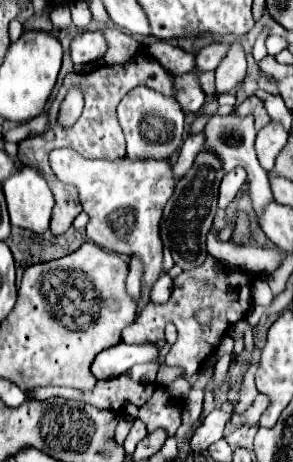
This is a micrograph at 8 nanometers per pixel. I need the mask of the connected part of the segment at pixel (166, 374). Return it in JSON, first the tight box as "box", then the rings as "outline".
{"box":[156,364,184,387],"outline":[[[161,364],[156,382],[160,384],[160,386],[167,387],[180,376],[184,376],[182,369]]]}

